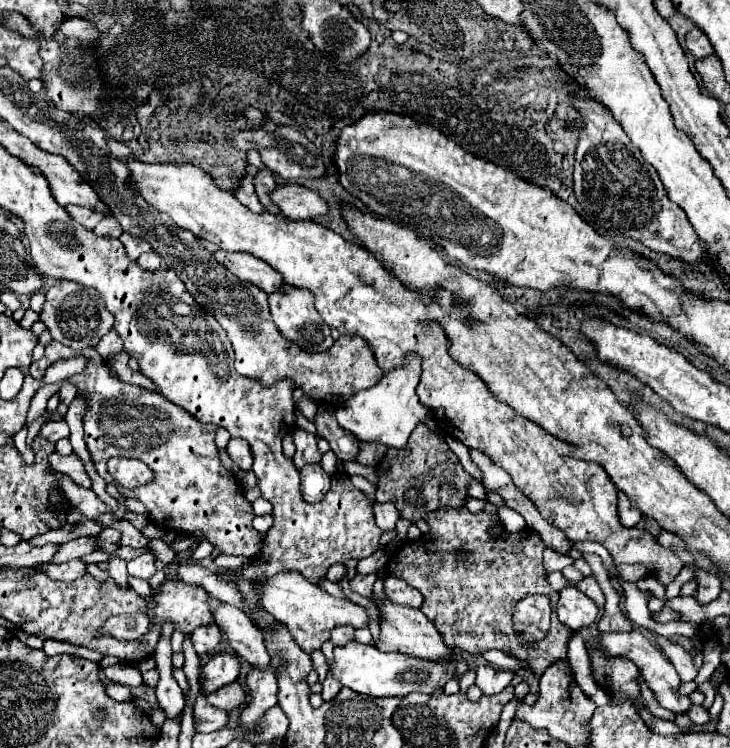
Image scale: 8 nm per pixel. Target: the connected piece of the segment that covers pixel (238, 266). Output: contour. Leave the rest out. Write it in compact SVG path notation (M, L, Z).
M218 250L214 256L234 276L238 276L240 280L246 280L246 282L254 284L256 288L260 288L266 294L282 292L284 286L286 286L284 276L280 272L276 272L272 266L268 266L264 260L260 260L260 258L252 256L252 254Z

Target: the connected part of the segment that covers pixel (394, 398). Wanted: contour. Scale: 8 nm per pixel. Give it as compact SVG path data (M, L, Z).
M406 354L404 362L384 374L376 386L370 390L362 390L360 394L354 394L348 398L348 402L334 412L336 422L340 428L352 432L358 440L364 442L380 442L384 446L392 448L404 448L408 442L408 436L418 424L432 424L432 430L436 428L436 422L432 420L432 412L420 402L416 394L416 386L420 382L420 356L418 354Z

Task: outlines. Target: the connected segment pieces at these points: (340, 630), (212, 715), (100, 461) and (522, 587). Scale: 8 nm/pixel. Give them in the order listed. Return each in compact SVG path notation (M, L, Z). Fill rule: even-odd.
M336 626L336 628L332 630L332 634L330 634L330 642L332 642L334 646L344 646L346 642L354 640L352 636L354 636L354 628L352 628L352 626Z
M202 686L198 692L198 698L194 702L194 718L196 718L196 732L216 732L230 722L228 712L218 710L208 704Z
M52 342L46 346L44 358L30 366L30 376L42 378L50 364L76 356L86 356L88 360L86 368L72 376L78 392L86 394L88 402L84 414L84 440L96 472L106 480L106 484L116 484L106 468L112 456L138 458L152 468L154 478L148 486L136 488L134 498L148 508L148 514L158 528L182 530L188 534L202 530L204 538L222 554L246 558L258 556L262 552L260 542L264 542L264 536L252 528L254 510L244 498L236 476L220 462L220 450L214 444L218 426L196 422L196 418L192 418L184 408L168 402L158 392L112 378L108 364L94 348L74 352L60 342Z
M464 506L440 508L428 514L426 524L430 528L426 536L398 546L388 562L388 572L424 594L426 602L422 612L436 626L446 646L462 648L470 654L482 654L484 650L498 648L508 656L522 660L536 676L542 676L554 662L566 660L572 630L558 620L552 624L548 638L544 638L544 642L536 642L532 650L524 650L524 646L520 646L520 638L516 638L516 632L512 630L514 608L522 598L530 594L544 594L550 598L552 612L558 602L558 592L550 588L546 580L548 574L542 566L544 544L536 538L534 530L526 528L526 532L510 534L502 528L494 536L492 530L502 526L498 514L470 514Z

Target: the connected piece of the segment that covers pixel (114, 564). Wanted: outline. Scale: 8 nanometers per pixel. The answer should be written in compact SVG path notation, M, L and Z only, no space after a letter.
M110 560L108 562L108 574L110 574L110 578L120 586L120 588L130 588L130 582L128 582L128 572L126 572L126 562L124 560Z

